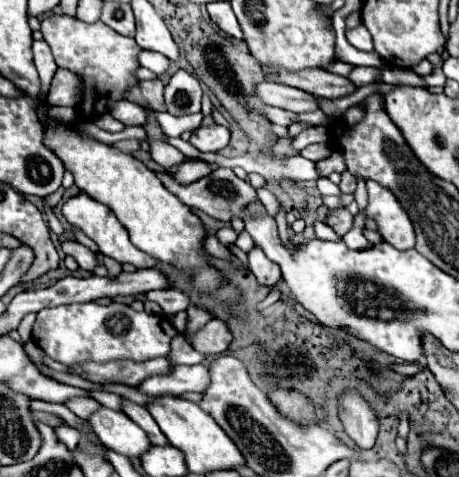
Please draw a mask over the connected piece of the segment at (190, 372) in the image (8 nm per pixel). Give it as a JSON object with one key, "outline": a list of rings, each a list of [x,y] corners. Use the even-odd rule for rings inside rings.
{"outline":[[[176,365],[170,377],[150,377],[138,389],[154,397],[154,395],[164,395],[164,393],[182,395],[188,391],[204,393],[208,387],[210,387],[210,375],[208,375],[206,365],[192,365],[192,367]]]}

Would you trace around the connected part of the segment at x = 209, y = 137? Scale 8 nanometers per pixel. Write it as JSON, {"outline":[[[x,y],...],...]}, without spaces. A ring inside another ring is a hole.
{"outline":[[[222,125],[214,127],[200,127],[192,133],[190,143],[200,151],[200,153],[218,153],[222,151],[230,141],[230,133]]]}

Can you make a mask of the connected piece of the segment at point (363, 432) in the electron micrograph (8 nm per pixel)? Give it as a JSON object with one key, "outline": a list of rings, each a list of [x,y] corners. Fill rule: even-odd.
{"outline":[[[358,393],[340,395],[340,419],[348,437],[360,449],[372,449],[378,435],[378,417]]]}

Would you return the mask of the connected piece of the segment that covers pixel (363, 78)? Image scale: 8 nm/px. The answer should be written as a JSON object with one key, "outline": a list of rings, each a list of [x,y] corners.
{"outline":[[[354,67],[354,69],[350,71],[348,79],[350,79],[356,87],[362,87],[362,85],[372,83],[378,75],[380,75],[380,69],[374,69],[374,67]]]}

